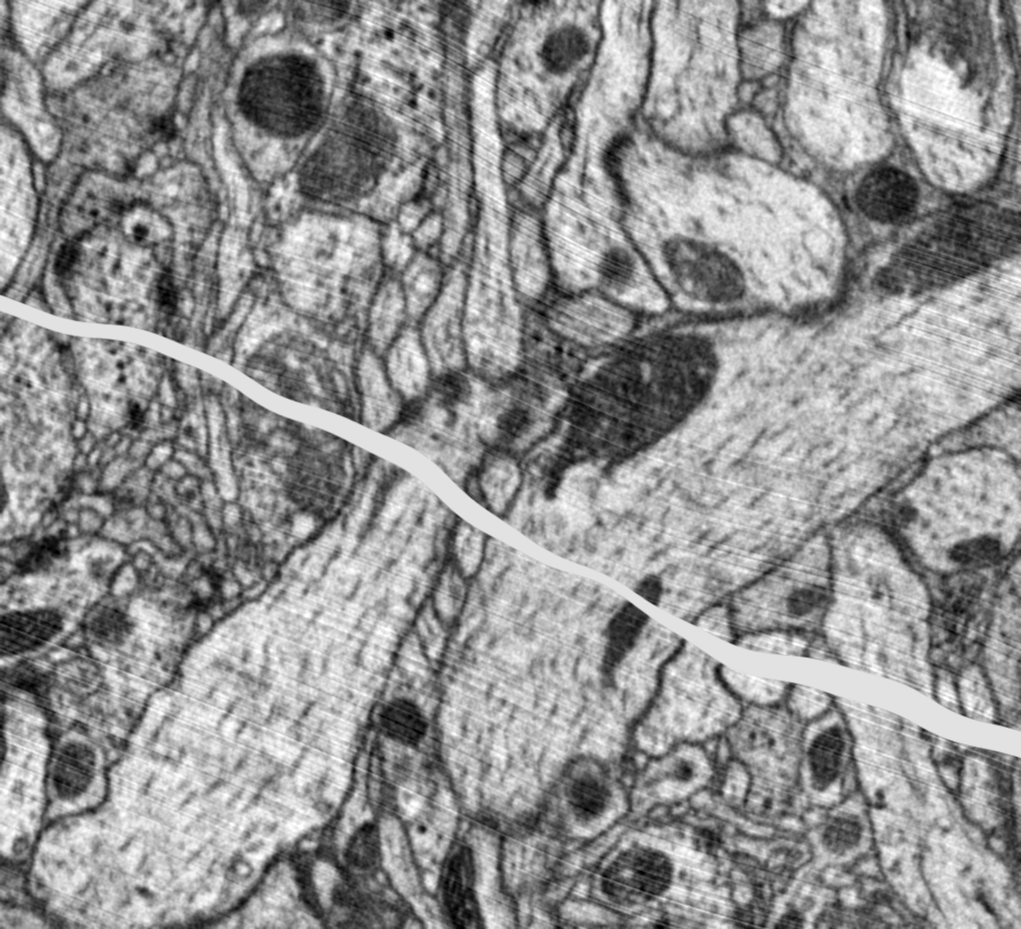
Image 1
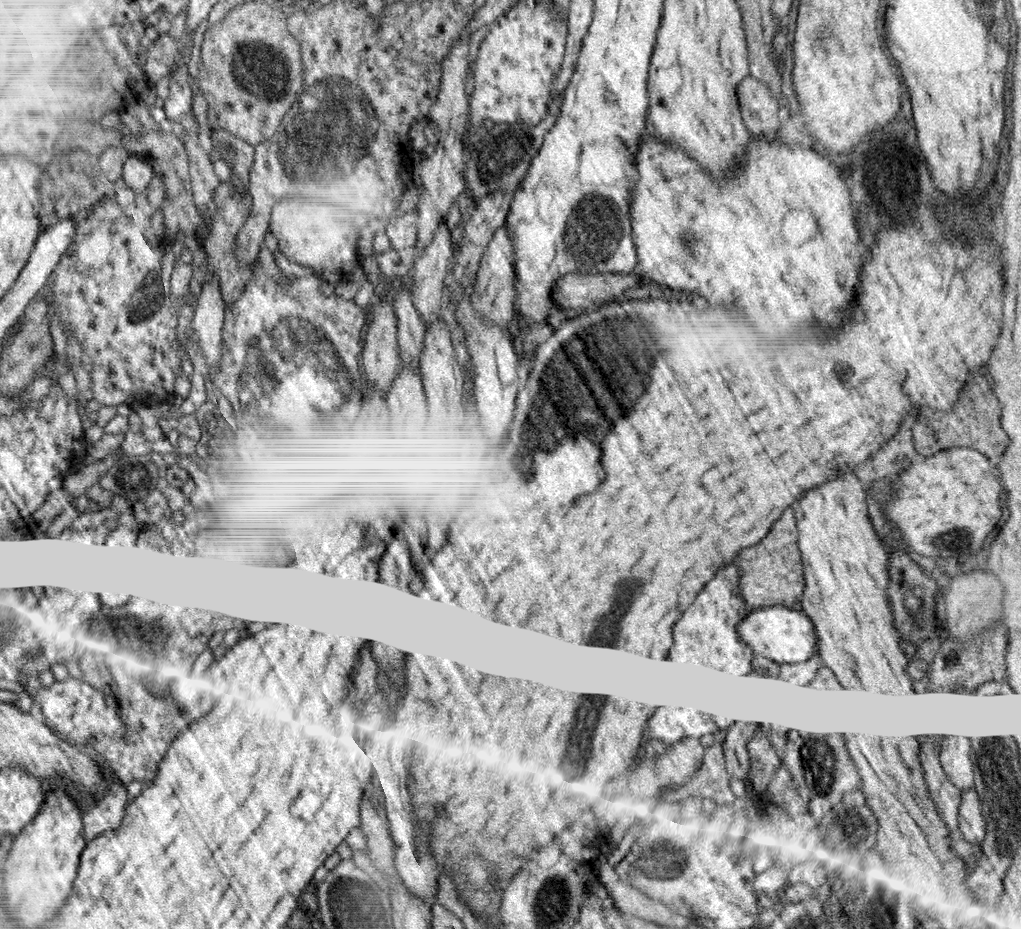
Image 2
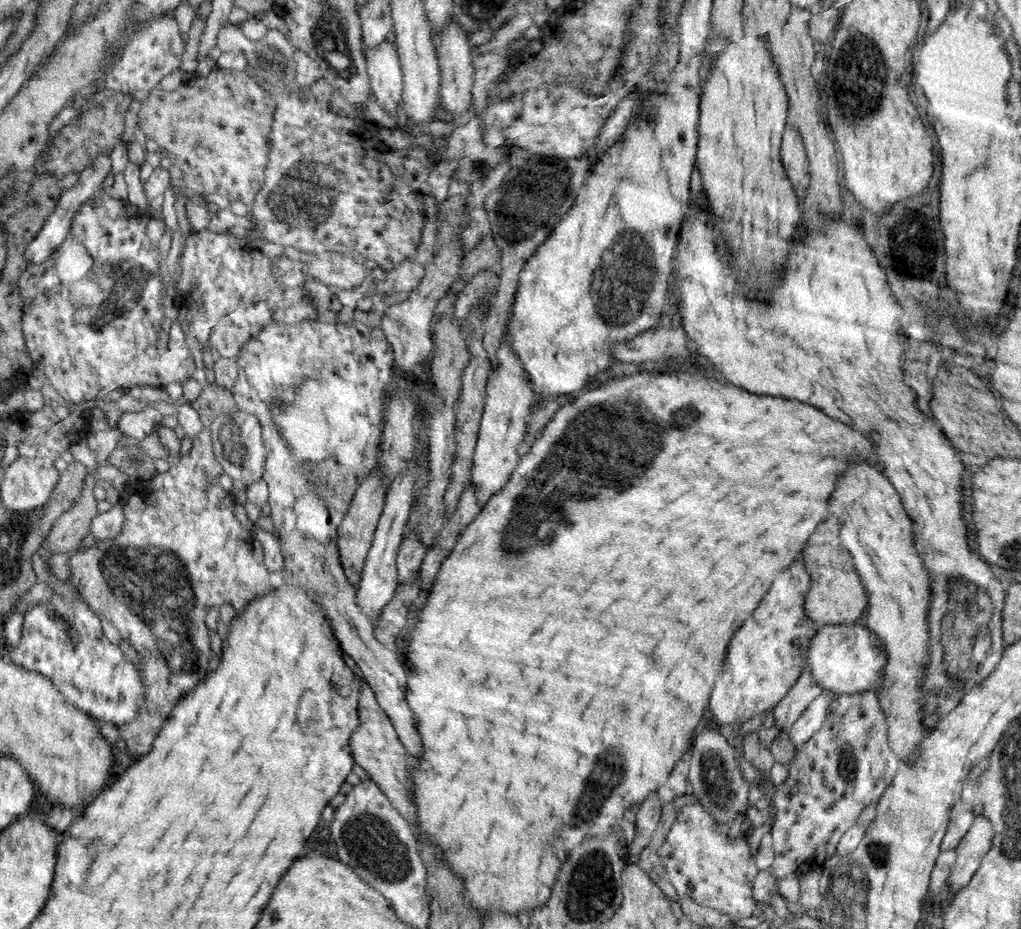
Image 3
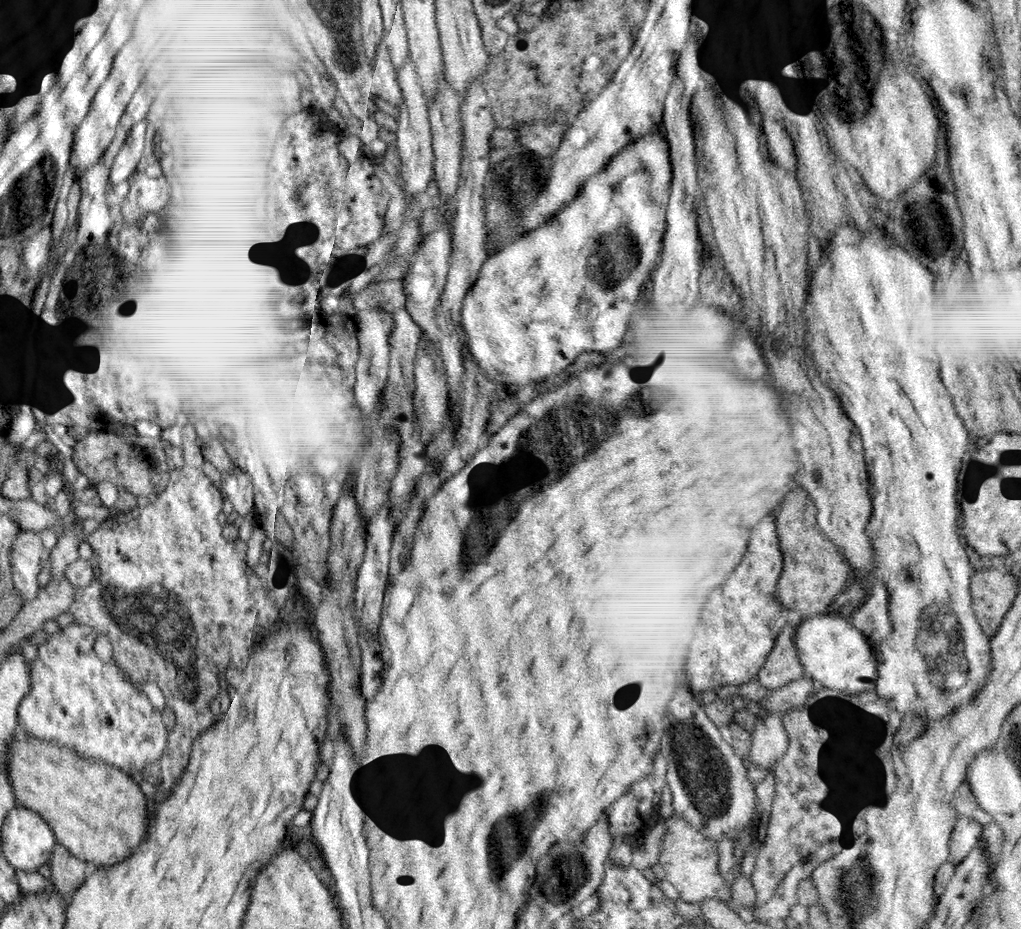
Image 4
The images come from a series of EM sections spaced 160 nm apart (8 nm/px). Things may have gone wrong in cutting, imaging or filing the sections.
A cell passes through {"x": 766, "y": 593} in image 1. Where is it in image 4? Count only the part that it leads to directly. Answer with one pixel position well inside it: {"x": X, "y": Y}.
{"x": 813, "y": 575}

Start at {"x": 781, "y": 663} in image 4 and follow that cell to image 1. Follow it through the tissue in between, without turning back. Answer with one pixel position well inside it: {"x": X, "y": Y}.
{"x": 735, "y": 781}

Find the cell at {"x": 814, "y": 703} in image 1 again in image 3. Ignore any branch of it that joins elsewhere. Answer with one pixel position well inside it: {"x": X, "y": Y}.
{"x": 812, "y": 719}

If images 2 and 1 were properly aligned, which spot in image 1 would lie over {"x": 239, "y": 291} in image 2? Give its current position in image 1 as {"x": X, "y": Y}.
{"x": 241, "y": 326}

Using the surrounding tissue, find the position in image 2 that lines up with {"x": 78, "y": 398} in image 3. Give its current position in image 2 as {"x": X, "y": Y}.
{"x": 98, "y": 400}

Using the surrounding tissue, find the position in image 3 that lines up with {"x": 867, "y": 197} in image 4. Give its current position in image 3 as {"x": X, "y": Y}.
{"x": 860, "y": 232}

